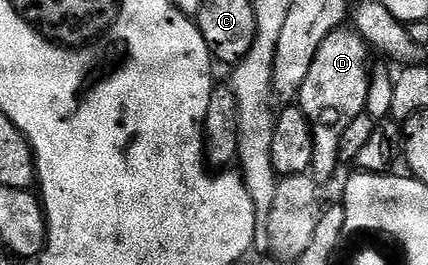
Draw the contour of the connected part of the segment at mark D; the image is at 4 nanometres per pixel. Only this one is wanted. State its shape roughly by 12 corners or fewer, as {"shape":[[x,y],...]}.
{"shape":[[327,34],[299,106],[313,131],[312,175],[339,169],[339,138],[366,111],[370,49]]}

